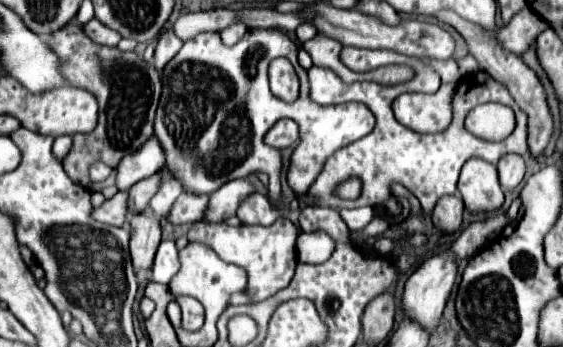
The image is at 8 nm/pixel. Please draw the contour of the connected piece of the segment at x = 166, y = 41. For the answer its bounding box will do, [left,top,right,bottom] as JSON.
[155,30,183,74]

